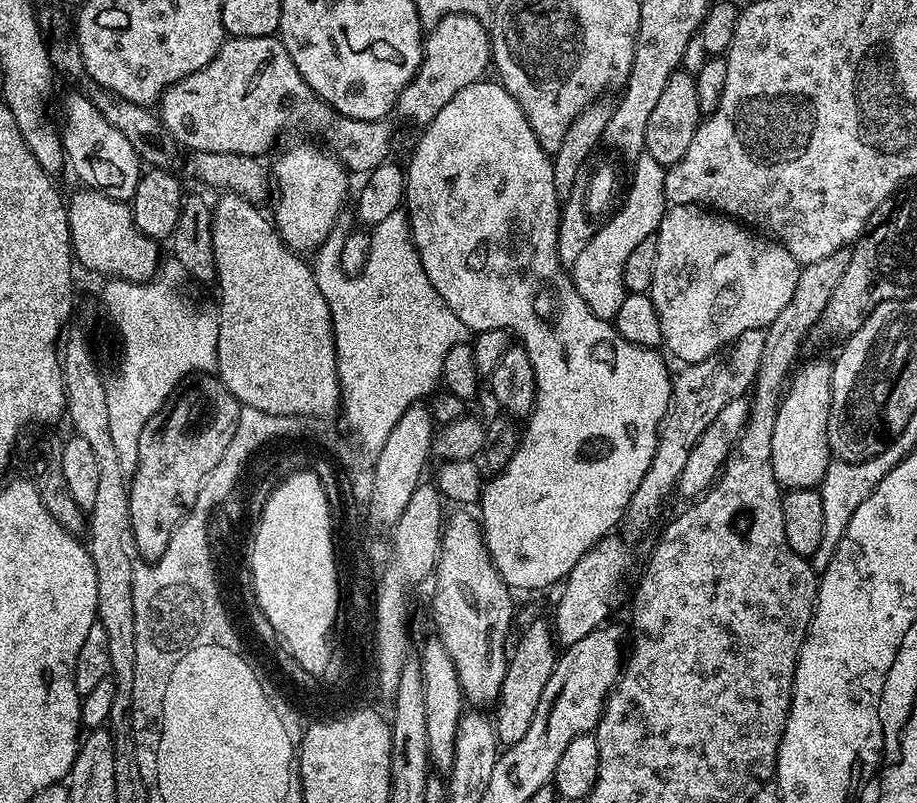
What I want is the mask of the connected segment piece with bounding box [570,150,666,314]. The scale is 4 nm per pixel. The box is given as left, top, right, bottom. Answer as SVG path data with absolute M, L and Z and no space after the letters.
M645 150L636 157L634 167L636 167L636 177L628 188L628 201L625 202L624 208L618 210L616 208L611 216L604 220L590 238L590 242L586 243L582 254L579 254L577 260L570 266L570 279L576 287L576 292L597 314L612 314L618 306L622 306L626 295L622 282L622 266L626 266L626 258L630 255L630 250L638 246L638 242L655 237L659 233L660 224L664 220L665 165L659 164Z

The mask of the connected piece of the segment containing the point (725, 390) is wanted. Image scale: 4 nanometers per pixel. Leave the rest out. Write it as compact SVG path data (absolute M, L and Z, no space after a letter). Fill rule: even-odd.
M755 328L742 334L739 340L727 350L721 351L715 358L681 367L681 372L675 373L672 381L672 398L668 401L668 411L662 416L664 425L660 424L658 428L654 458L646 474L640 476L638 490L634 490L628 503L626 524L630 527L651 526L664 495L677 487L690 452L702 436L702 432L717 417L722 406L731 399L743 397L752 388L756 381L758 362L762 358L763 345L764 332Z

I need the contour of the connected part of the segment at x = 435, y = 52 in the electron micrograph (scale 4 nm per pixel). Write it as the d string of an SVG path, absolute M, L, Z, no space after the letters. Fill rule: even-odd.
M454 13L442 17L436 28L427 33L424 40L424 57L414 78L404 87L396 100L395 111L412 124L426 126L466 86L485 79L492 58L492 41L483 21L466 13Z

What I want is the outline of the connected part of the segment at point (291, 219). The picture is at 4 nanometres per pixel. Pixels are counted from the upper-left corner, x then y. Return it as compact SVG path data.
M288 148L276 160L276 165L271 165L271 175L274 177L274 184L280 187L280 197L276 200L276 218L274 225L280 233L281 239L299 254L311 253L318 249L325 239L334 232L337 227L336 218L340 214L340 207L348 196L348 177L344 165L335 155L327 156L324 152L318 152L314 148Z

